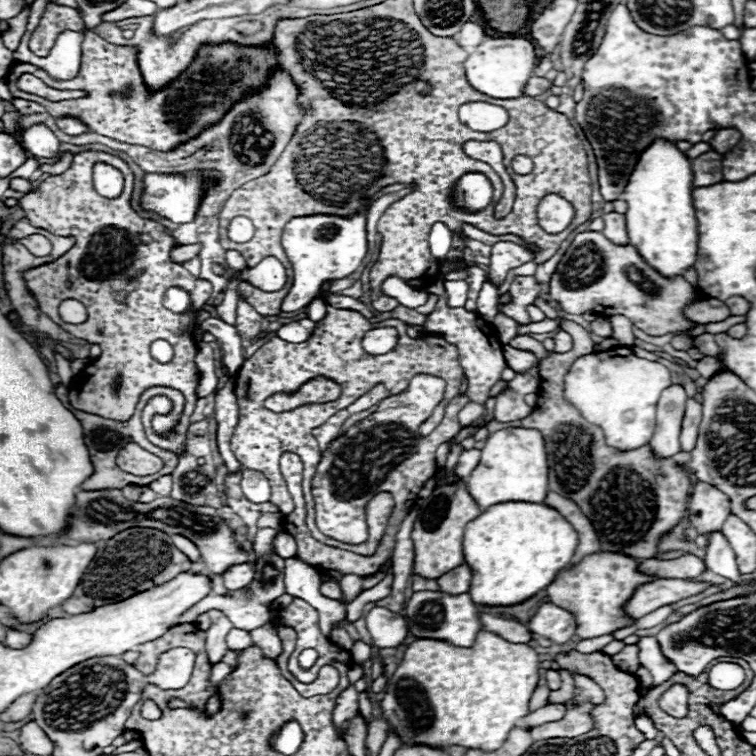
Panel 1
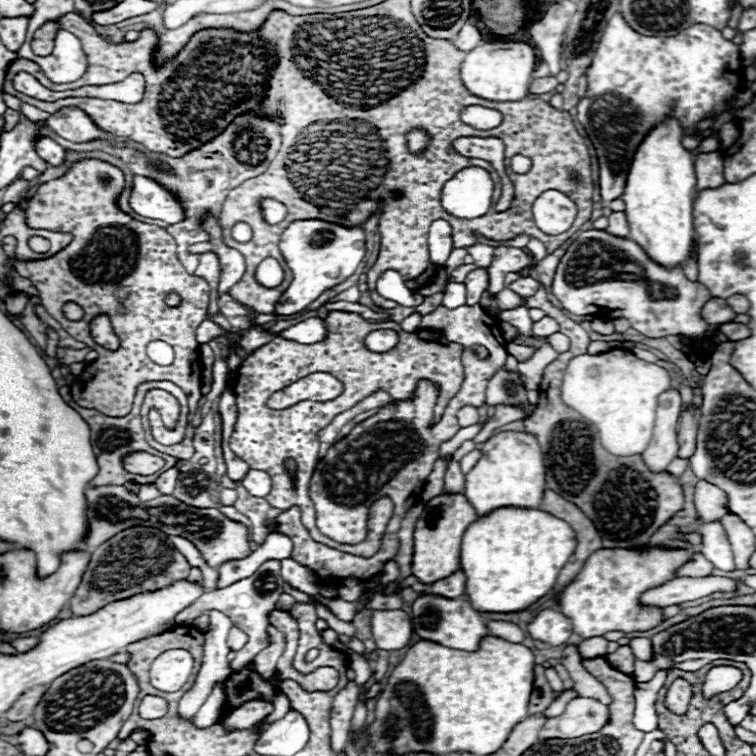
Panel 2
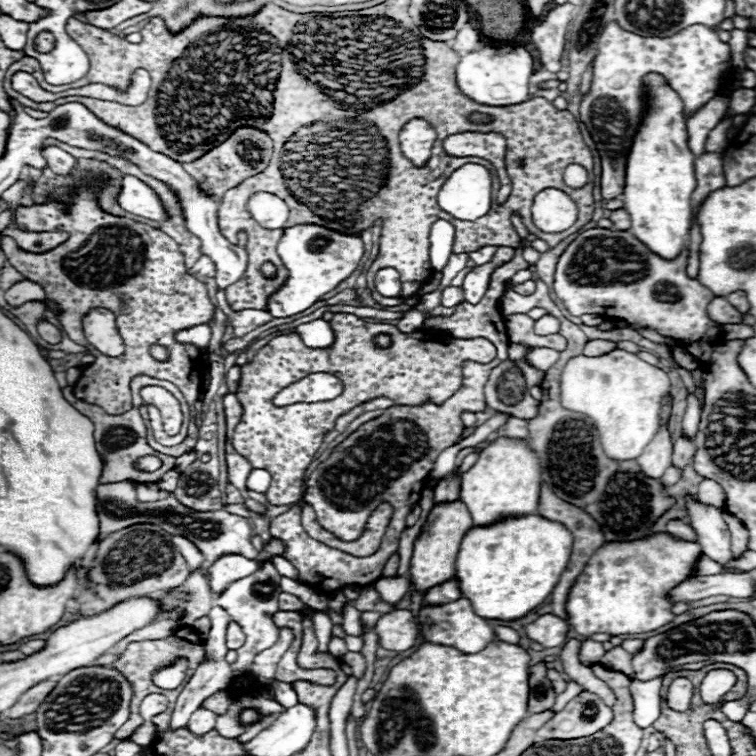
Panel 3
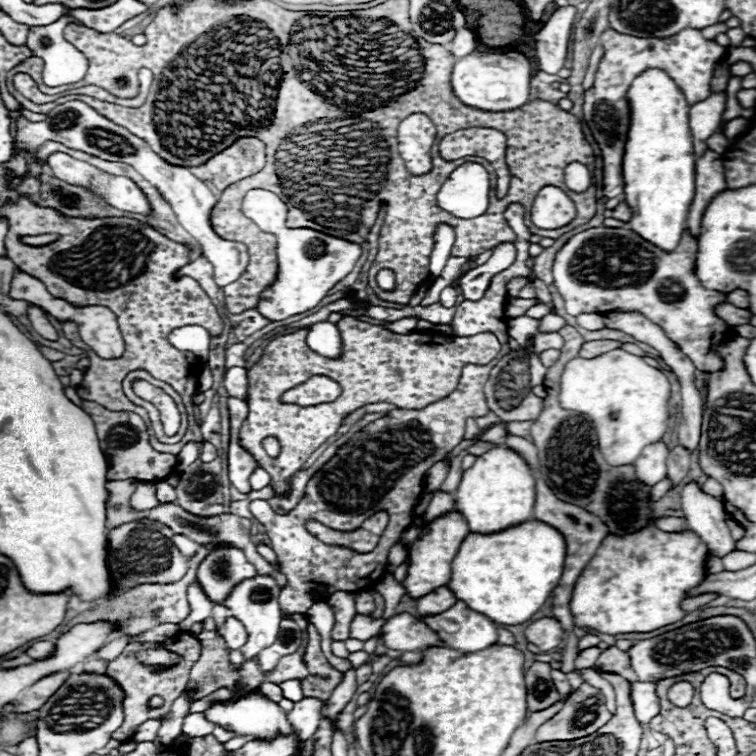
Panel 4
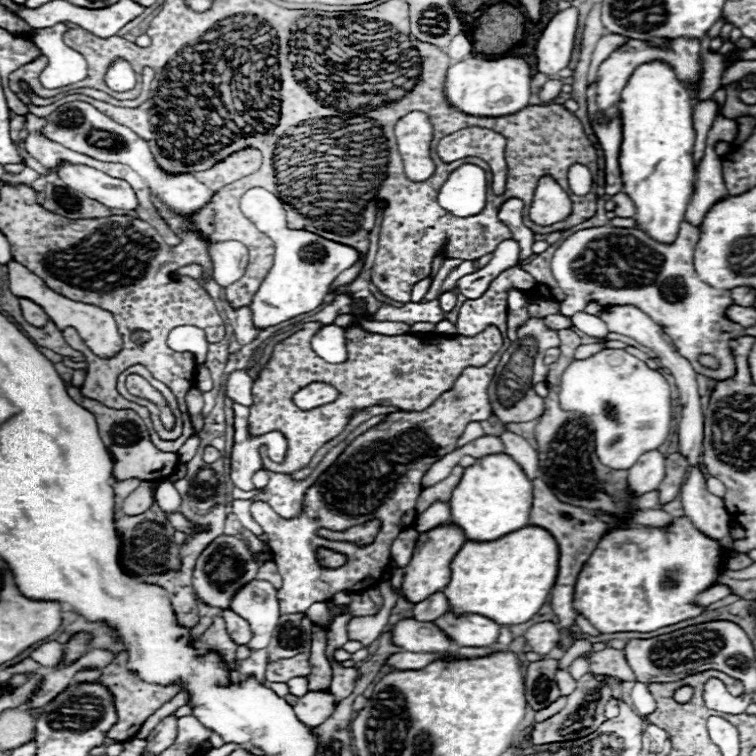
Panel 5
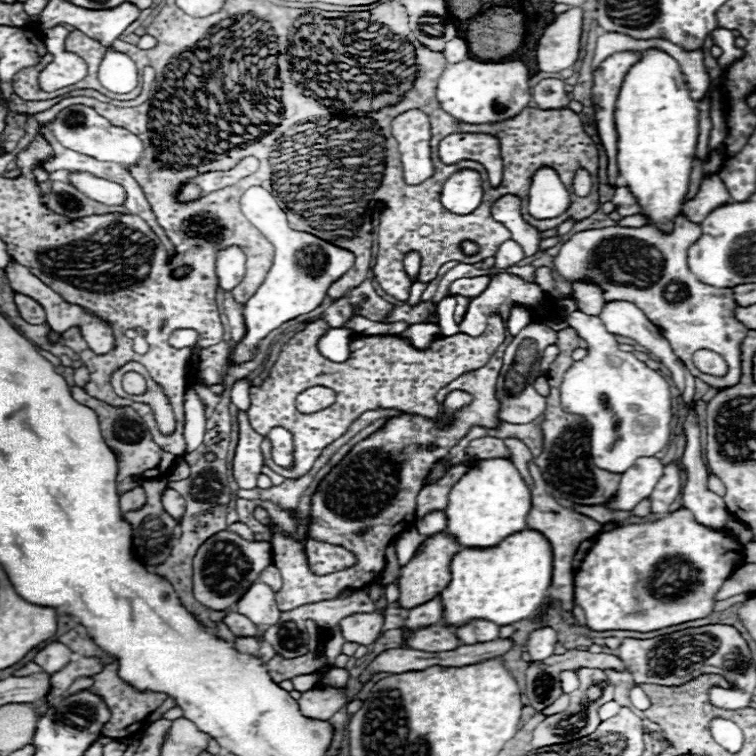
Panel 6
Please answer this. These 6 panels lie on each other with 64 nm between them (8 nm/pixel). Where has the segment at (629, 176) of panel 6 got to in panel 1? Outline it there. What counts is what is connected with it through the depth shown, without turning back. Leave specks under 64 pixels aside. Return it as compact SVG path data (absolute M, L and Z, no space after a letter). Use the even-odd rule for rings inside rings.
M658 140L642 152L622 200L628 204L626 230L630 244L656 272L666 278L680 276L698 258L698 226L692 206L692 160L674 144Z

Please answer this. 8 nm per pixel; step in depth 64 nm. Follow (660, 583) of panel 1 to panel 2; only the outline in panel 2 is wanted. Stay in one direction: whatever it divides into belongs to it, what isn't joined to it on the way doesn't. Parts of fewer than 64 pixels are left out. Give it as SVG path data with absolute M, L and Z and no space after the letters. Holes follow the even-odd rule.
M706 576L706 578L674 578L658 588L650 588L640 596L642 606L670 606L686 600L696 600L712 592L732 592L736 588L734 580Z

